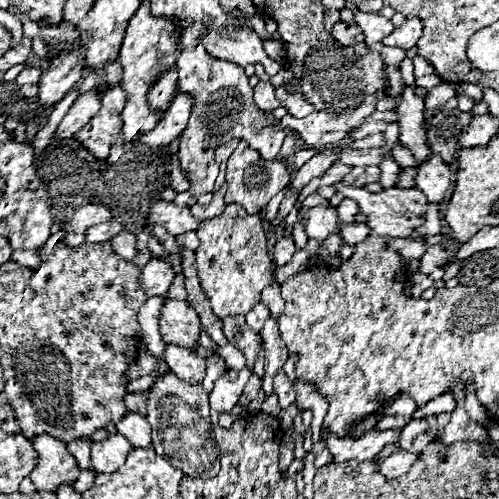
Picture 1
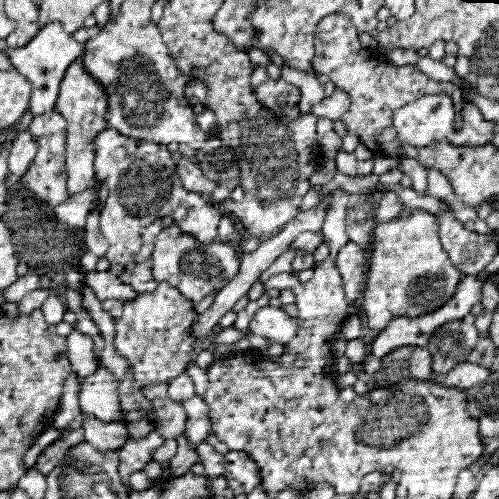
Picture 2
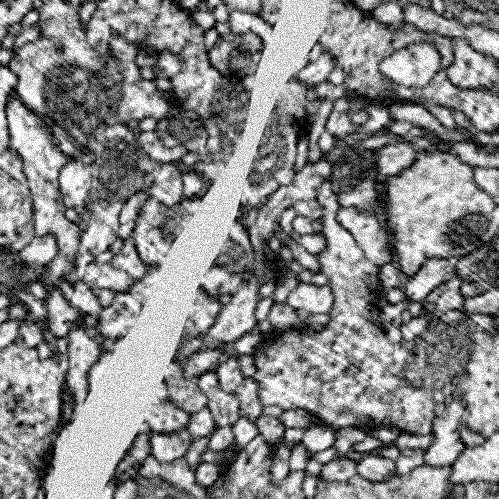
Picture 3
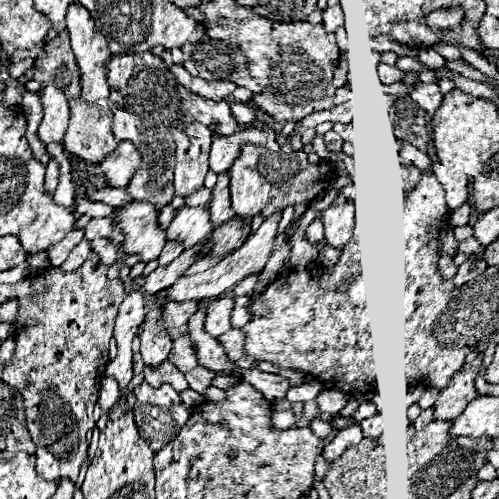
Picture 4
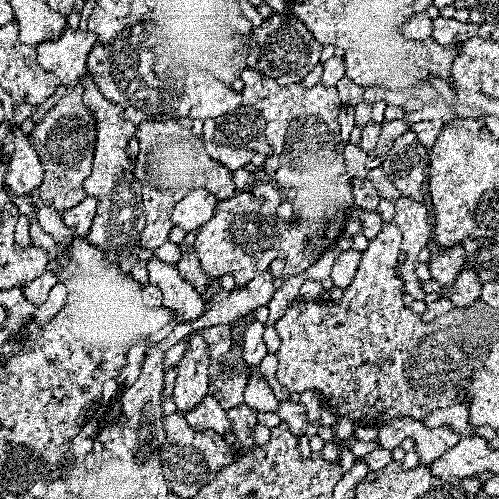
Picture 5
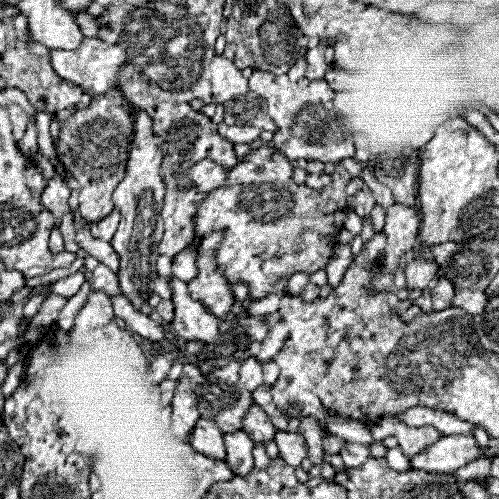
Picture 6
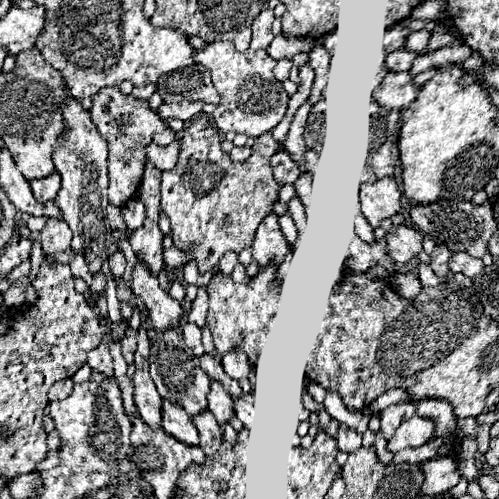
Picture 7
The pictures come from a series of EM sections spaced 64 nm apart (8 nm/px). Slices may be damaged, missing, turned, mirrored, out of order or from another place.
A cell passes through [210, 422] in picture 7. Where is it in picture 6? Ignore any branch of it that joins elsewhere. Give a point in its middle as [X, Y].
[238, 445]

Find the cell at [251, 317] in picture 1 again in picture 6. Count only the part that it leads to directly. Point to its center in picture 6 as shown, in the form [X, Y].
[251, 376]

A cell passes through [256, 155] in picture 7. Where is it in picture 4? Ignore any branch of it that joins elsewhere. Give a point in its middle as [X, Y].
[275, 171]

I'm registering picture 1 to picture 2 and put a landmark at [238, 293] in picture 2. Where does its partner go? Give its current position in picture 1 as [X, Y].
[296, 197]

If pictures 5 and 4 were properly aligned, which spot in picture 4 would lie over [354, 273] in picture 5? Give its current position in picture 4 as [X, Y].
[351, 231]

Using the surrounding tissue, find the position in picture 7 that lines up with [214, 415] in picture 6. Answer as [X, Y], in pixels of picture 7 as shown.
[171, 387]

